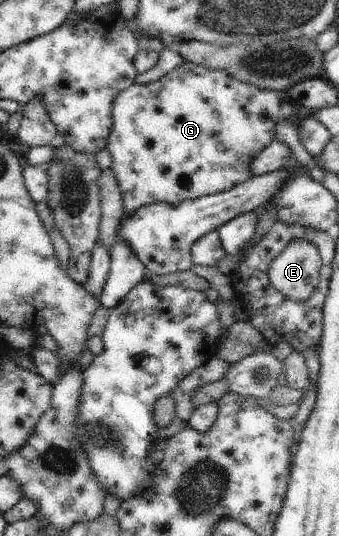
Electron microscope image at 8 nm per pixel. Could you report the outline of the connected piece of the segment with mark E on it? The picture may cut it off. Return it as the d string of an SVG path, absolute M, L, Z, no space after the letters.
M291 239L267 269L270 285L287 298L307 302L320 275L319 249L308 240Z

